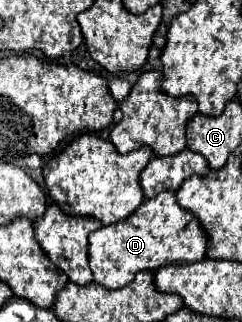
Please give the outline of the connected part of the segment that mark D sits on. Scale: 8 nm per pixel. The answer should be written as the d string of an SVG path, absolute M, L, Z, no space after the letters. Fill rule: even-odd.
M172 191L158 193L146 199L128 219L106 225L90 235L88 261L92 269L92 281L106 289L126 287L138 271L156 271L164 265L188 265L204 259L206 233L194 215L176 203Z

